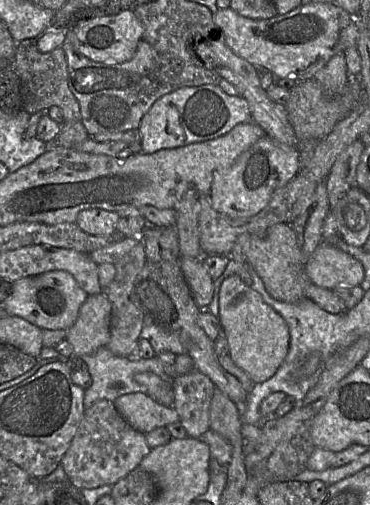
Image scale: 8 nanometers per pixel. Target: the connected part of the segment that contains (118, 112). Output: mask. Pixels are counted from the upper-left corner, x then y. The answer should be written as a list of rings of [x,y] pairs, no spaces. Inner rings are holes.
[[[71,28],[65,31],[61,47],[67,61],[68,85],[79,103],[80,120],[89,137],[138,129],[144,114],[160,97],[182,87],[217,85],[222,79],[213,71],[158,53],[143,39],[138,43],[135,55],[119,64],[95,62],[85,57],[74,45]]]

